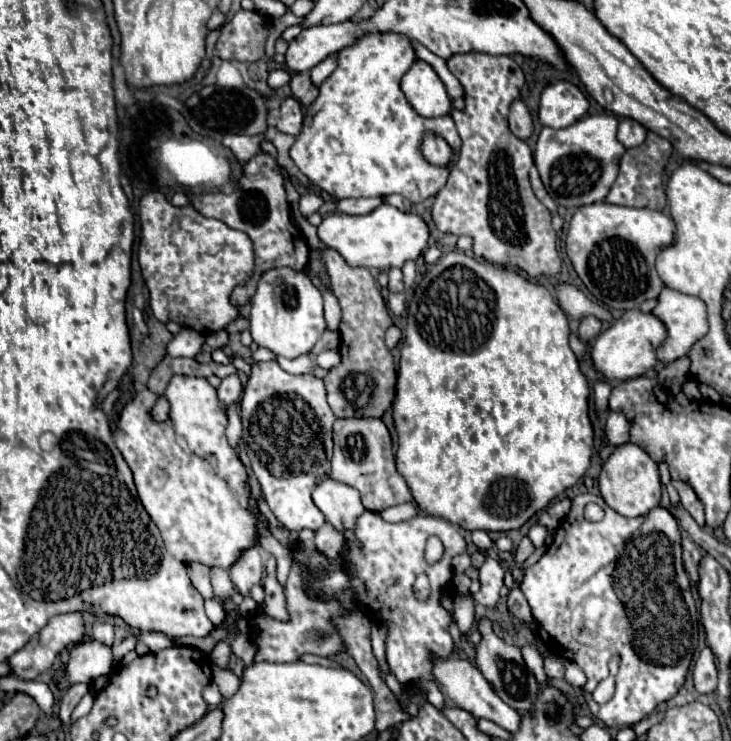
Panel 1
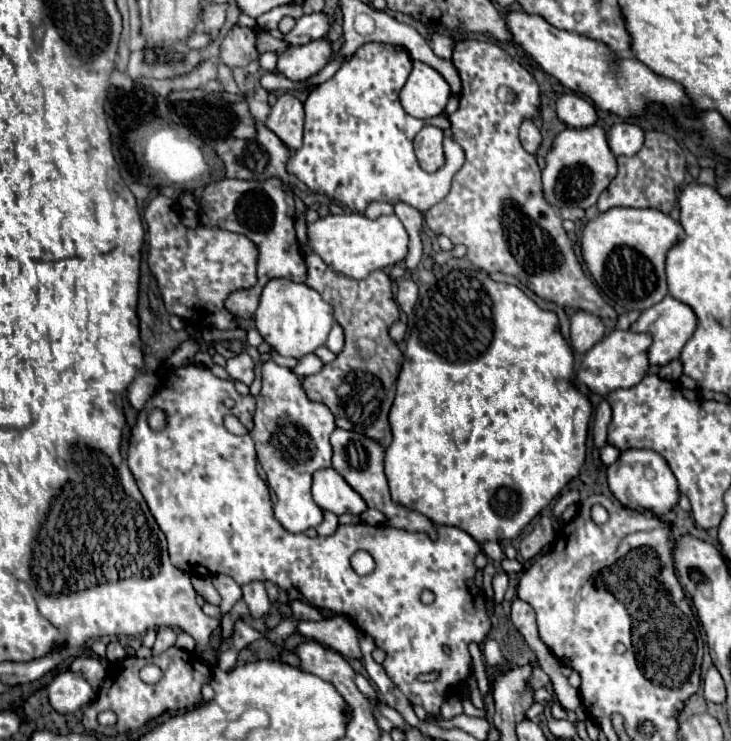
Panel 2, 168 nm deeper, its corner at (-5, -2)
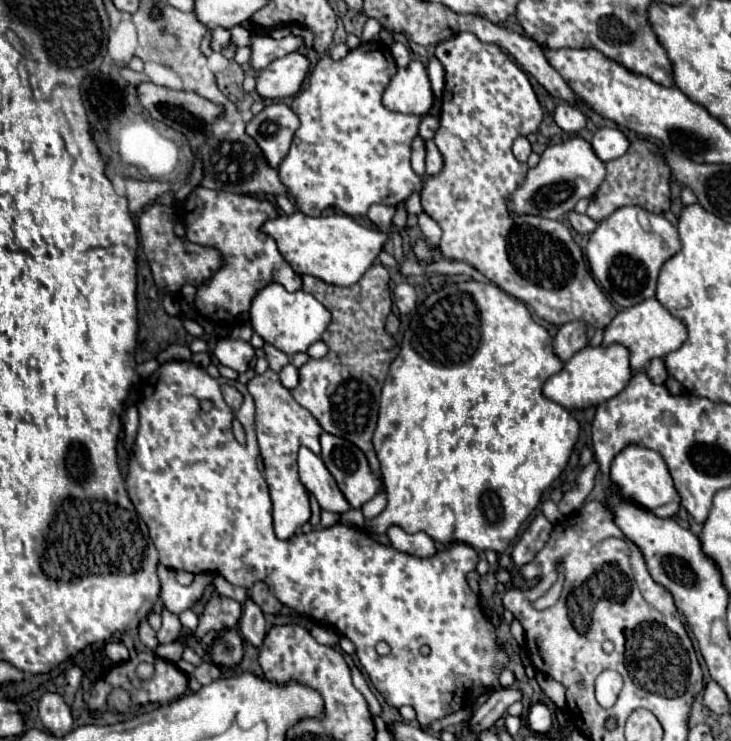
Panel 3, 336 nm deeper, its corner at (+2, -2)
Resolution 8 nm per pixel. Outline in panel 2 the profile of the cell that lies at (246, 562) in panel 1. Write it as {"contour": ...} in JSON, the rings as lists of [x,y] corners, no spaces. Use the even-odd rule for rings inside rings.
{"contour":[[[252,581],[248,585],[242,587],[242,597],[250,609],[250,617],[252,619],[262,619],[268,615],[270,611],[270,601],[268,601],[268,595],[266,595],[266,589],[264,589],[264,583],[260,581]]]}

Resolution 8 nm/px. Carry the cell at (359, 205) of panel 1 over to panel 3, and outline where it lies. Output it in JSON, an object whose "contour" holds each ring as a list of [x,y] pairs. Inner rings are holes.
{"contour":[[[373,205],[369,207],[367,213],[367,217],[381,229],[389,229],[393,215],[395,215],[395,207],[387,207],[387,205]]]}

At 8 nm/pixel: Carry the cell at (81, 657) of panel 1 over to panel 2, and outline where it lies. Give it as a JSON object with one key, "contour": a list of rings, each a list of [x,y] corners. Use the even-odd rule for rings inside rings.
{"contour":[[[66,671],[54,677],[54,681],[48,685],[48,701],[54,711],[60,715],[74,713],[76,709],[88,705],[94,699],[94,689],[86,679],[80,675]]]}

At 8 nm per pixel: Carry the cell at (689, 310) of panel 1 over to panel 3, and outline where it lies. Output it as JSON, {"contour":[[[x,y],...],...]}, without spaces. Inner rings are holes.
{"contour":[[[651,297],[633,305],[631,309],[617,313],[617,317],[605,329],[603,337],[603,345],[611,343],[621,343],[631,351],[633,371],[645,369],[651,359],[665,357],[677,347],[681,347],[681,343],[685,343],[685,323],[681,323],[681,319],[673,319],[673,315],[669,315],[669,311],[665,311],[665,307],[661,307],[661,303],[657,303],[657,299]]]}

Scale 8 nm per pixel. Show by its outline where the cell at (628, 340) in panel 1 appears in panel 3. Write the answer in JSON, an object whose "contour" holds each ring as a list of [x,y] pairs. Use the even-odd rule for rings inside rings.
{"contour":[[[591,347],[577,351],[565,367],[547,379],[543,385],[543,395],[551,401],[563,405],[565,409],[585,409],[591,405],[599,405],[629,385],[631,367],[629,367],[629,351],[625,347]]]}

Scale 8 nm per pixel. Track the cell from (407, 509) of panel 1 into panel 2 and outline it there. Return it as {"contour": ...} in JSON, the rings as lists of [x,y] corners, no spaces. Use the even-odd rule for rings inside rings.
{"contour":[[[366,509],[366,511],[360,515],[360,519],[362,519],[364,523],[368,523],[368,525],[382,525],[382,523],[384,523],[384,515],[382,515],[378,509]]]}

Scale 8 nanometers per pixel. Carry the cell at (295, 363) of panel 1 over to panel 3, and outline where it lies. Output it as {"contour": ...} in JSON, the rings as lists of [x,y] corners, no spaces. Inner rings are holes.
{"contour":[[[269,343],[263,345],[263,351],[265,351],[265,359],[269,361],[269,367],[273,371],[281,371],[281,367],[285,367],[289,363],[289,357],[285,353],[281,353],[279,349],[275,349],[273,345],[269,345]]]}

